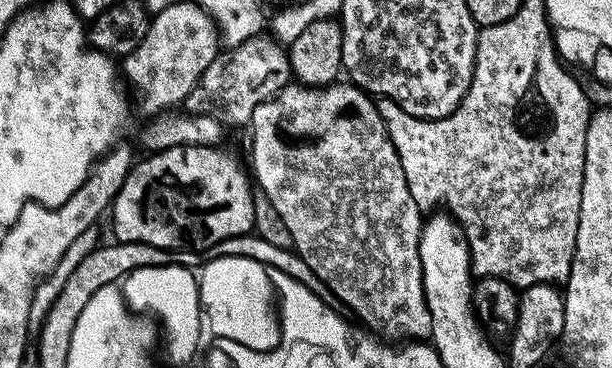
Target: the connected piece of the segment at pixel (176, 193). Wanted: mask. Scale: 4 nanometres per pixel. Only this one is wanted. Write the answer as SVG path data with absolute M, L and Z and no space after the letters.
M177 144L174 148L163 148L161 152L147 155L147 160L139 159L126 176L124 186L118 192L112 205L112 216L114 212L114 232L119 241L128 244L150 244L154 248L169 250L169 248L206 248L213 250L217 244L228 238L247 235L254 227L253 198L255 189L252 187L251 177L247 169L238 165L238 160L230 152L225 152L225 147L213 144Z

